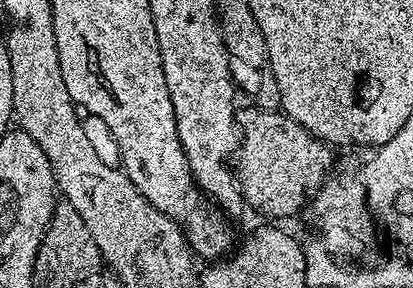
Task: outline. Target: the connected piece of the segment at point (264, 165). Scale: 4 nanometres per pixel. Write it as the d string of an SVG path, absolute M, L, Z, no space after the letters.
M255 105L239 108L238 154L234 174L245 204L248 203L268 221L284 221L287 215L303 208L319 191L332 167L333 148L314 137L283 110L267 111Z

